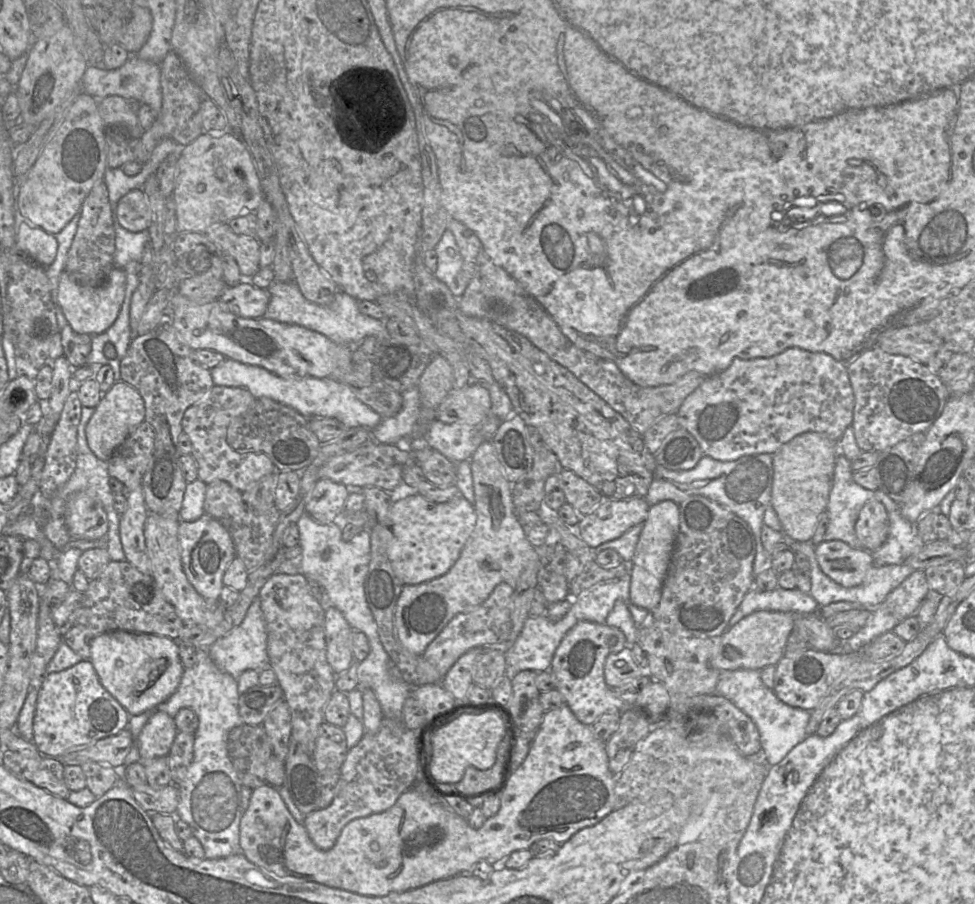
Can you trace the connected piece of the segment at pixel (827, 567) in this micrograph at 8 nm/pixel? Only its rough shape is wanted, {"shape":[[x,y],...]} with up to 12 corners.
{"shape":[[839,540],[815,548],[819,567],[843,587],[860,585],[872,553]]}

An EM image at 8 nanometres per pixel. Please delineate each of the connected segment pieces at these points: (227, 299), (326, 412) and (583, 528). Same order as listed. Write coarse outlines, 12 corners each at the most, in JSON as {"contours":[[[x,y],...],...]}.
{"contours":[[[250,280],[228,286],[218,301],[237,316],[264,318],[267,289]],[[226,358],[216,386],[249,390],[307,418],[374,429],[382,416],[332,377],[279,376]],[[644,497],[603,500],[578,528],[591,548],[643,524]]]}

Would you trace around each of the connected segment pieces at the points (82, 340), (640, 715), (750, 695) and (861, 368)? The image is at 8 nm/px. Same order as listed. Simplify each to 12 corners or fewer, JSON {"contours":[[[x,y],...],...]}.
{"contours":[[[60,309],[64,357],[73,368],[87,365],[91,335],[74,331]],[[640,708],[621,713],[605,742],[609,770],[619,775],[652,730]],[[760,670],[721,671],[714,694],[756,725],[768,766],[806,735],[810,711],[783,703]],[[875,346],[846,364],[863,452],[926,432],[948,385]]]}

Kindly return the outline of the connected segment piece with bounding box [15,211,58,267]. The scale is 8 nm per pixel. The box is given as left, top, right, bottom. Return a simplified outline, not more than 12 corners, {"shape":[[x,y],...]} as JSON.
{"shape":[[15,214],[16,250],[50,266],[58,242]]}

